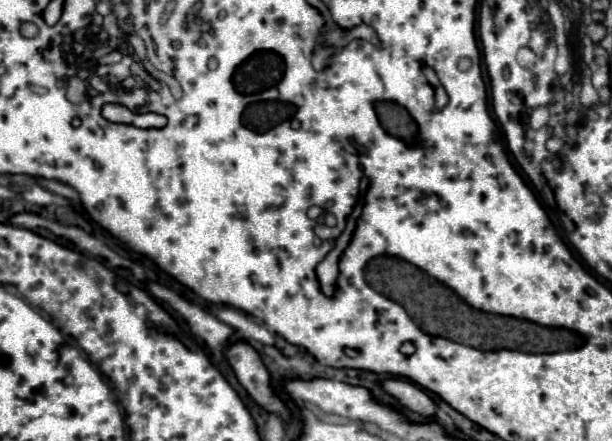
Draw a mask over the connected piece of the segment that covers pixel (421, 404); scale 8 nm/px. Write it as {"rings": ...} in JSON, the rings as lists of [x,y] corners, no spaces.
{"rings":[[[384,379],[382,381],[382,389],[394,397],[402,407],[426,417],[426,419],[432,419],[436,415],[436,405],[434,401],[414,383],[410,381],[404,381],[404,379]]]}

